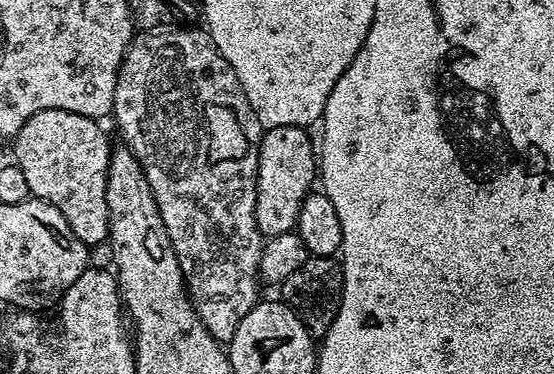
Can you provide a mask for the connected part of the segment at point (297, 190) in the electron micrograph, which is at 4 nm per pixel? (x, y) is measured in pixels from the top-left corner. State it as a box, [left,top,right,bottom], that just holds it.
[256,126,316,237]

